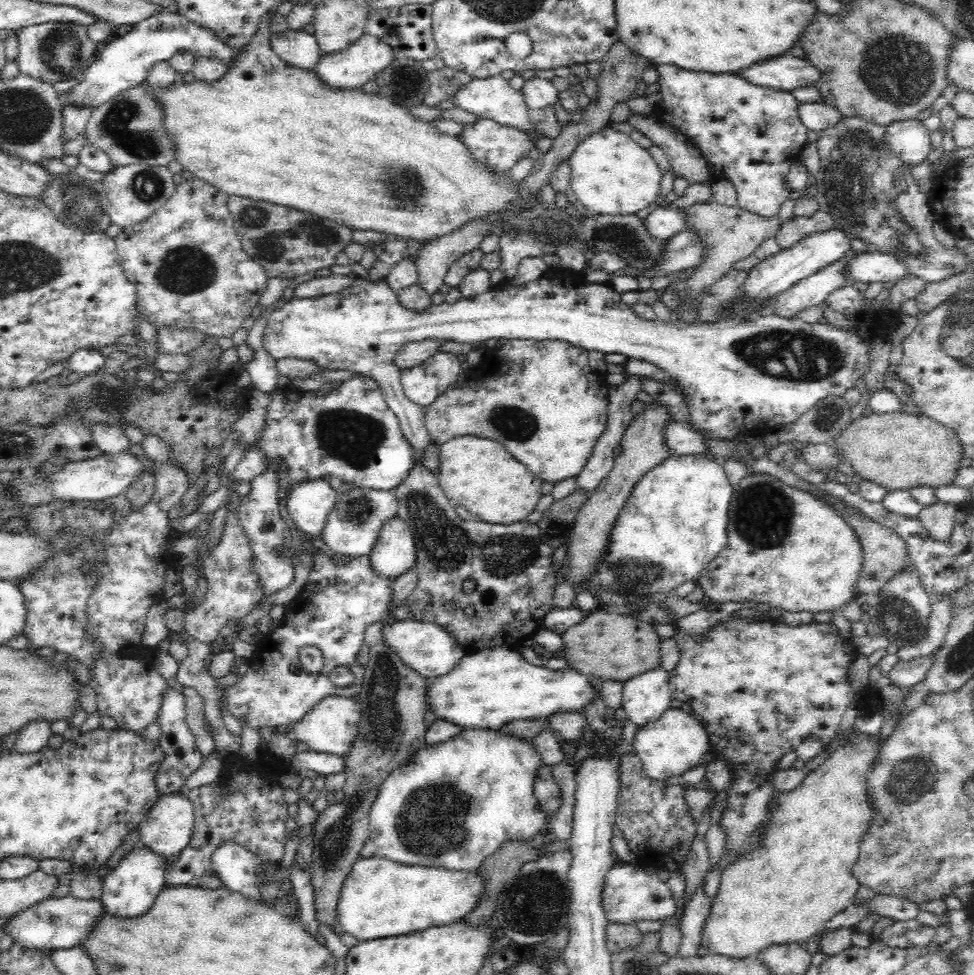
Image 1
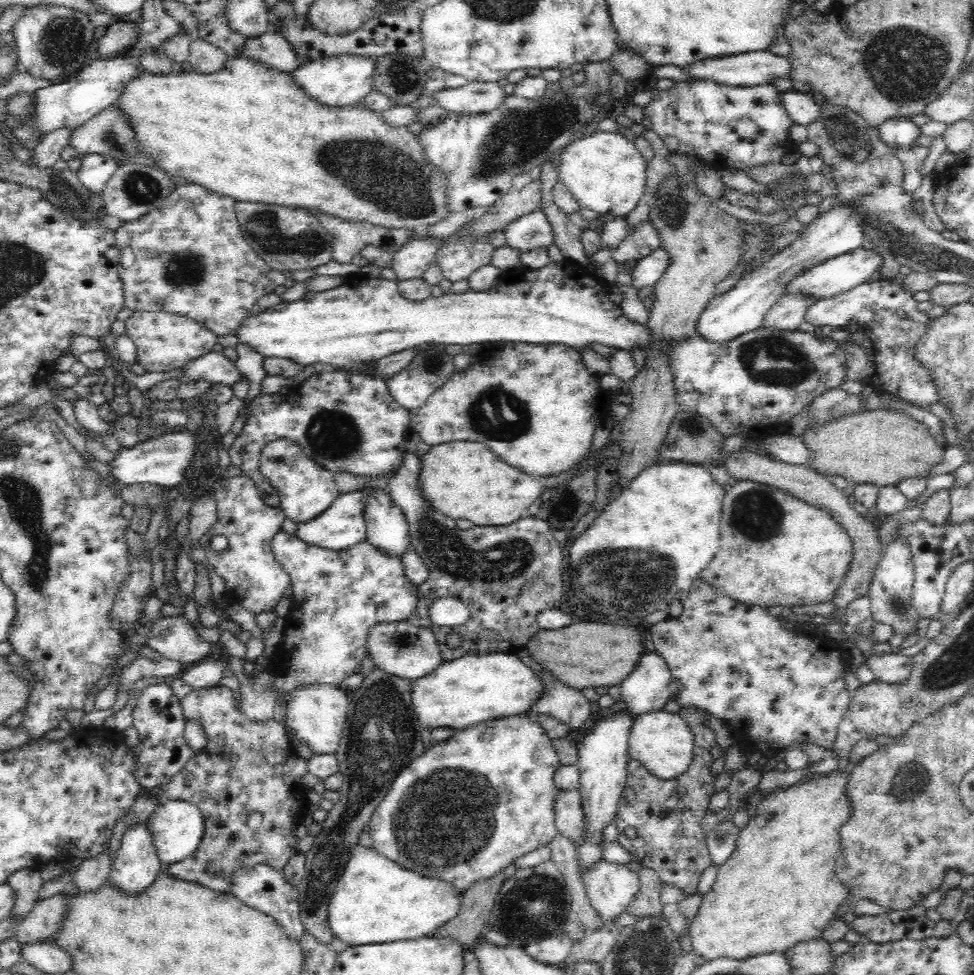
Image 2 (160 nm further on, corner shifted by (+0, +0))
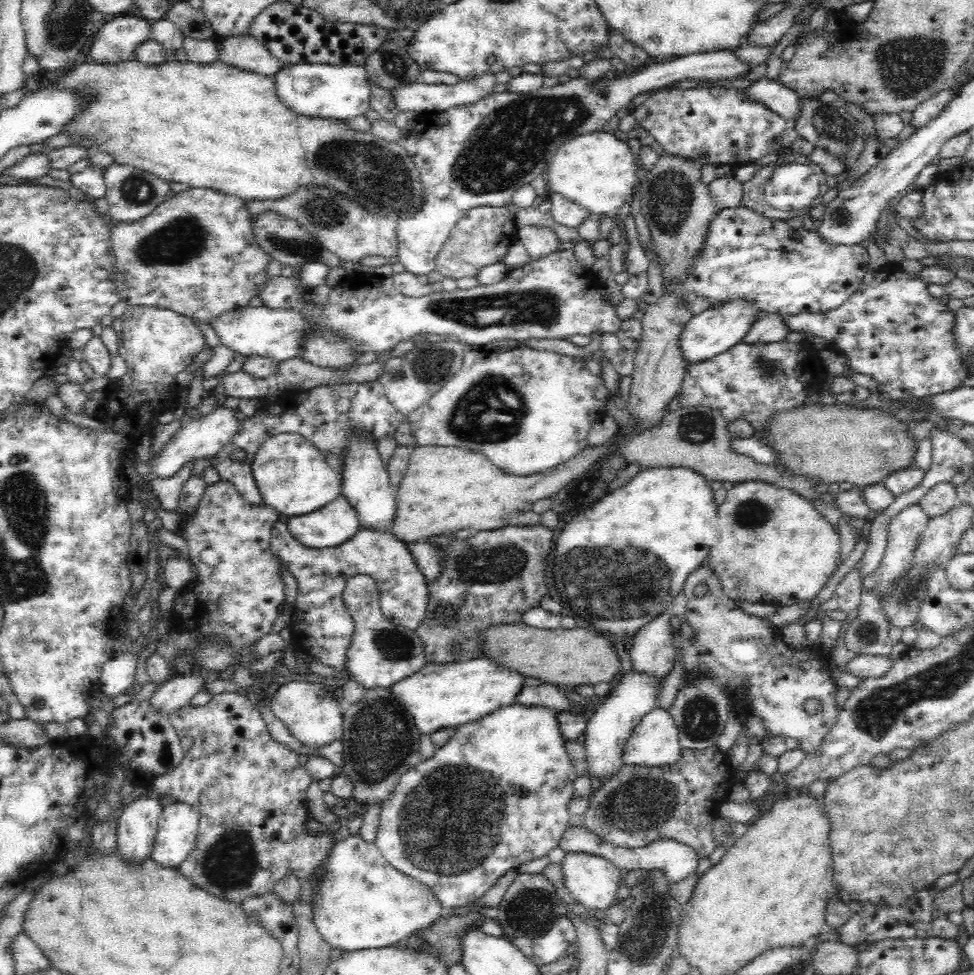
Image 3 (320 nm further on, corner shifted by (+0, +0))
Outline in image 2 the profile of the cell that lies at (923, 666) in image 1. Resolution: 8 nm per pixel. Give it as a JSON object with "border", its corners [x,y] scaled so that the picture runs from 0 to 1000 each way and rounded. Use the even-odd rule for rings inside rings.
{"border":[[[920,669],[914,671],[895,670],[893,674],[887,675],[885,682],[889,682],[895,688],[897,697],[918,702],[934,691],[936,674]]]}

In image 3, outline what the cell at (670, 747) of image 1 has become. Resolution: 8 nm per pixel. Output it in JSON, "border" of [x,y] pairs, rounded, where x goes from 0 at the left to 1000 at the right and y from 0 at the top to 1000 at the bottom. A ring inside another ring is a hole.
{"border":[[[679,725],[670,726],[649,749],[637,773],[639,784],[678,787],[692,784],[698,777],[696,748],[688,731]]]}

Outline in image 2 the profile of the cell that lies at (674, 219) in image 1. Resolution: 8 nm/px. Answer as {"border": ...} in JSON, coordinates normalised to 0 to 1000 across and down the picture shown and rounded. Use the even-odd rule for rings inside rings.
{"border":[[[663,227],[654,232],[654,234],[629,256],[628,265],[634,271],[643,267],[657,267],[665,263],[670,256],[676,254],[678,243],[674,234],[667,233],[669,229]]]}

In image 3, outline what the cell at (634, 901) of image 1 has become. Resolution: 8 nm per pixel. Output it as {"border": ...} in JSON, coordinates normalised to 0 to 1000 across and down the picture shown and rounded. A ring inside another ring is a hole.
{"border":[[[583,875],[580,876],[577,888],[579,908],[583,912],[585,919],[593,929],[604,933],[623,933],[634,923],[630,923],[634,910],[640,907],[640,894],[628,884],[604,875]]]}

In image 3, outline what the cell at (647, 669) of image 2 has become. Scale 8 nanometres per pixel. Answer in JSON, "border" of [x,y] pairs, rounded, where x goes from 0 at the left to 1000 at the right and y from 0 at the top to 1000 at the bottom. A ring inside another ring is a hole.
{"border":[[[688,625],[676,630],[674,634],[669,634],[667,638],[663,638],[661,642],[658,642],[650,652],[649,665],[646,672],[651,687],[666,691],[675,695],[675,697],[681,697],[686,689],[688,689],[694,671],[690,654],[696,652],[696,649],[688,641],[690,631],[691,629]]]}

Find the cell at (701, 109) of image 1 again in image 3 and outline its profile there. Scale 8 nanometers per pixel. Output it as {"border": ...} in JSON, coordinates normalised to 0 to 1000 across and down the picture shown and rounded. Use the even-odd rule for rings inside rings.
{"border":[[[689,89],[669,94],[667,101],[652,110],[651,125],[664,133],[680,149],[681,156],[701,160],[713,164],[719,171],[725,168],[739,170],[739,168],[767,169],[787,158],[803,155],[803,136],[807,133],[806,121],[784,110],[778,104],[760,95],[760,92],[747,90],[718,90],[699,91]]]}

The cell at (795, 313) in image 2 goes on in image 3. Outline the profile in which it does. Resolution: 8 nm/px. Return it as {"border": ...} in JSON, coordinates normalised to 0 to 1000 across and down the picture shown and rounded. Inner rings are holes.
{"border":[[[781,320],[778,325],[779,327],[771,332],[770,337],[767,338],[760,352],[777,354],[805,350],[809,343],[809,337],[803,331],[801,323]]]}

